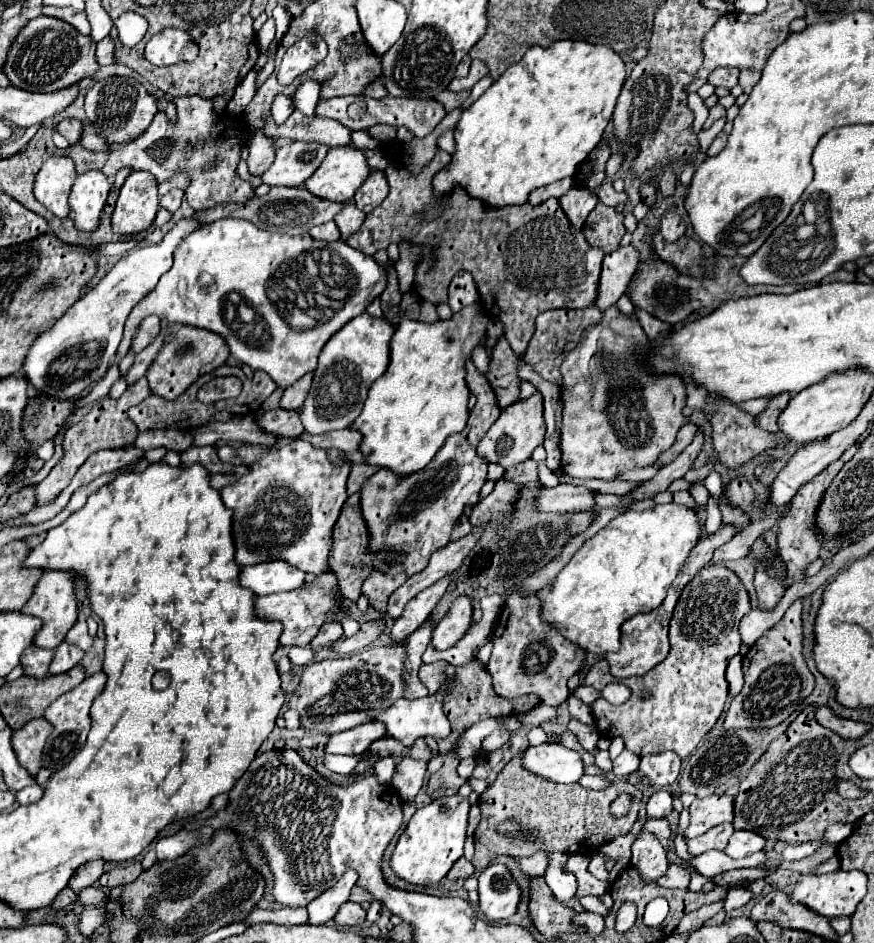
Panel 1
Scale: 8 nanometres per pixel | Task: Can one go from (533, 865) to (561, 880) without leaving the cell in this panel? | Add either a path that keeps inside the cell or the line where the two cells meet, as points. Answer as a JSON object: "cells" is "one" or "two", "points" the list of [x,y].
{"cells":"two","points":[[543,876],[543,874],[546,872],[546,867],[548,866],[548,856],[545,854],[544,851]]}

